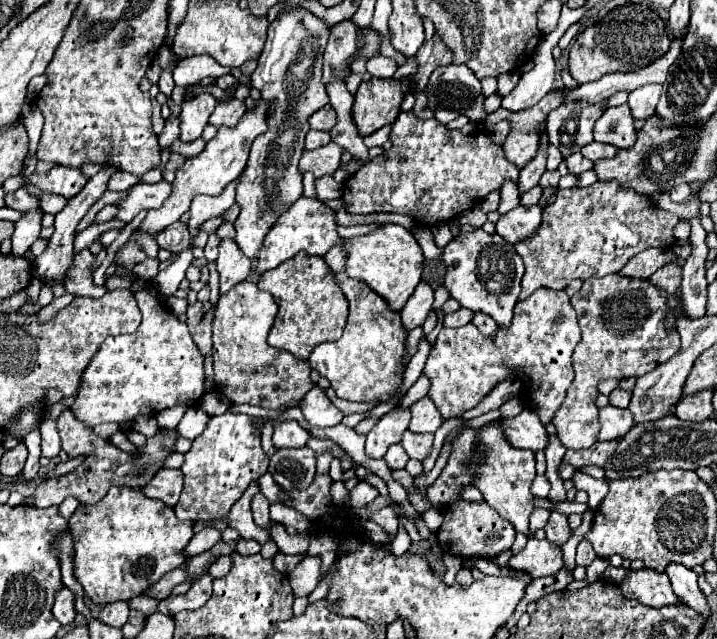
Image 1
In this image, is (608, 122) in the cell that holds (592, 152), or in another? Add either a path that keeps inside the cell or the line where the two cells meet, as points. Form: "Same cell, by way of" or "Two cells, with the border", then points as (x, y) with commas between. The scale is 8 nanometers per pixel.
Two cells, with the border (593, 141), (601, 142), (604, 144), (611, 144), (613, 147), (619, 148), (620, 150)

